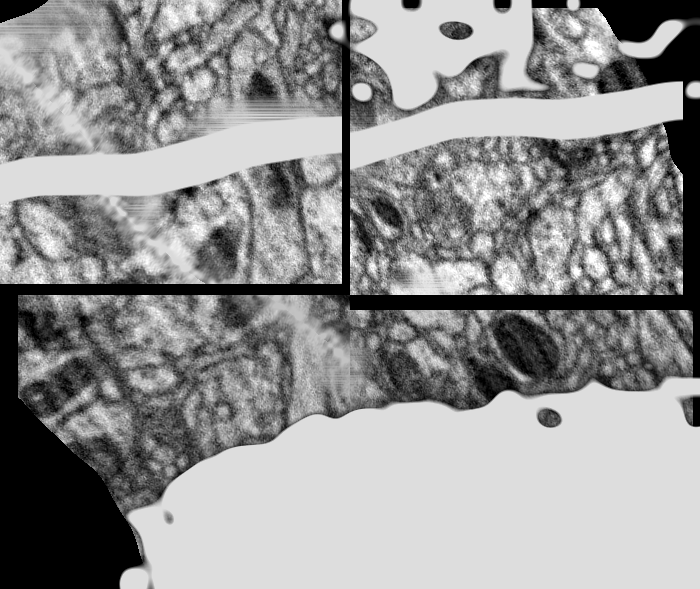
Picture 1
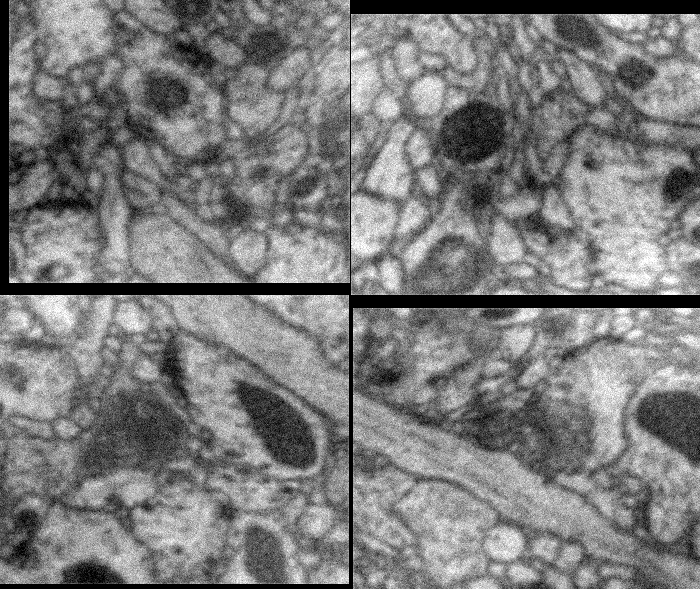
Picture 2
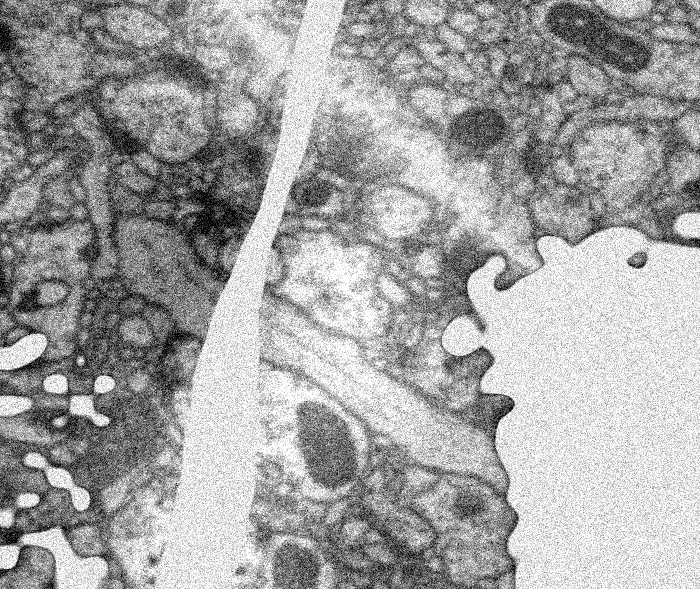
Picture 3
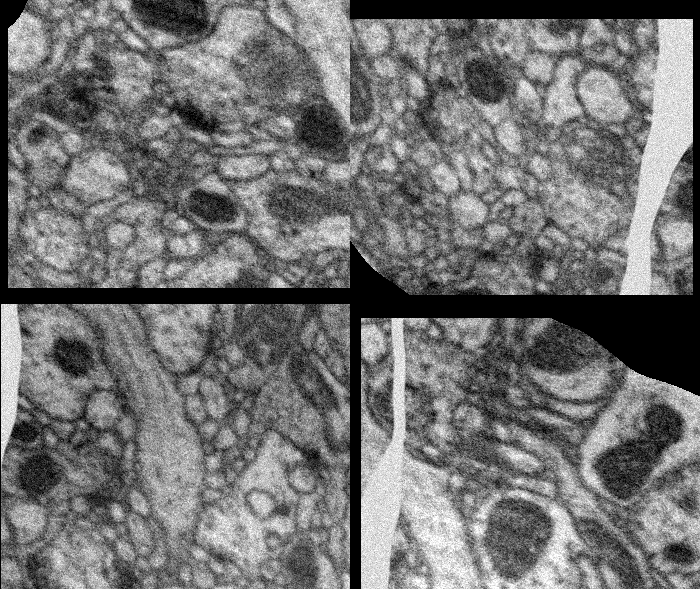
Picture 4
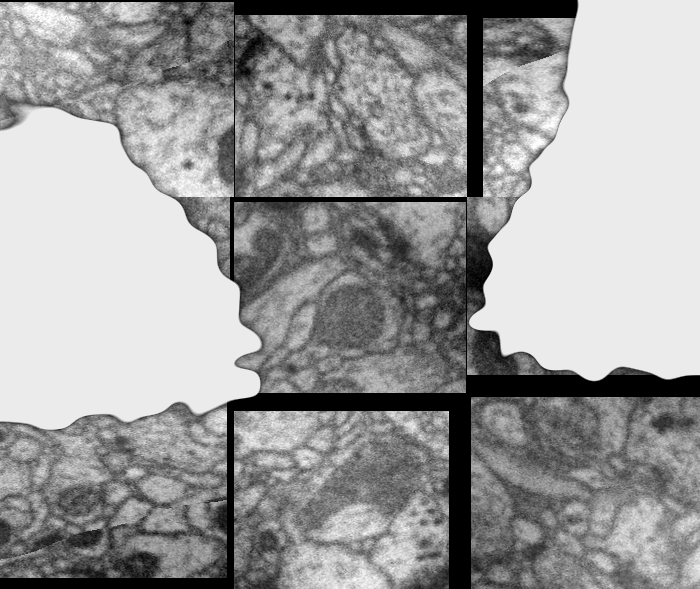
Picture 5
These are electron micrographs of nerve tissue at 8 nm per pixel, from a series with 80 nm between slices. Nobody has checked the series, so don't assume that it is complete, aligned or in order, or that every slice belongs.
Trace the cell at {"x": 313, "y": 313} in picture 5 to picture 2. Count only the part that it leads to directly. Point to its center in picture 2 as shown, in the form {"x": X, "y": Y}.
{"x": 515, "y": 341}

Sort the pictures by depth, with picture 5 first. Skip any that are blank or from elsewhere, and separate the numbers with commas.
5, 1, 2, 3, 4

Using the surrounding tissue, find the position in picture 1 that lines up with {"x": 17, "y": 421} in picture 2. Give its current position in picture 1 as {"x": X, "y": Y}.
{"x": 50, "y": 58}

